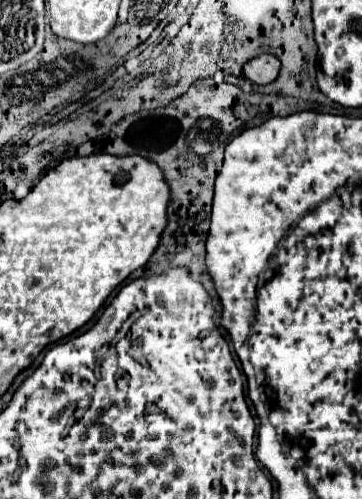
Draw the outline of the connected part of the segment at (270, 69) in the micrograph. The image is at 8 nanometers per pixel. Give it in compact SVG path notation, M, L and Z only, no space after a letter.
M260 54L244 64L244 76L254 84L270 84L280 74L280 60L274 54Z

